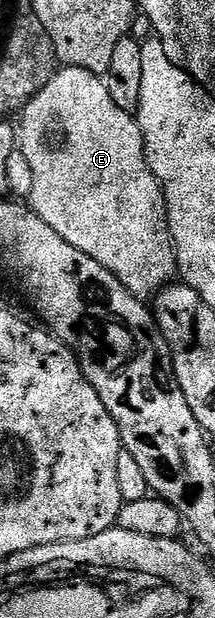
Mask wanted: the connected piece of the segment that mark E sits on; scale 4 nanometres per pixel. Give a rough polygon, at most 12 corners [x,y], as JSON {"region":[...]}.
{"region":[[106,80],[20,113],[28,207],[133,296],[179,275],[162,184]]}

